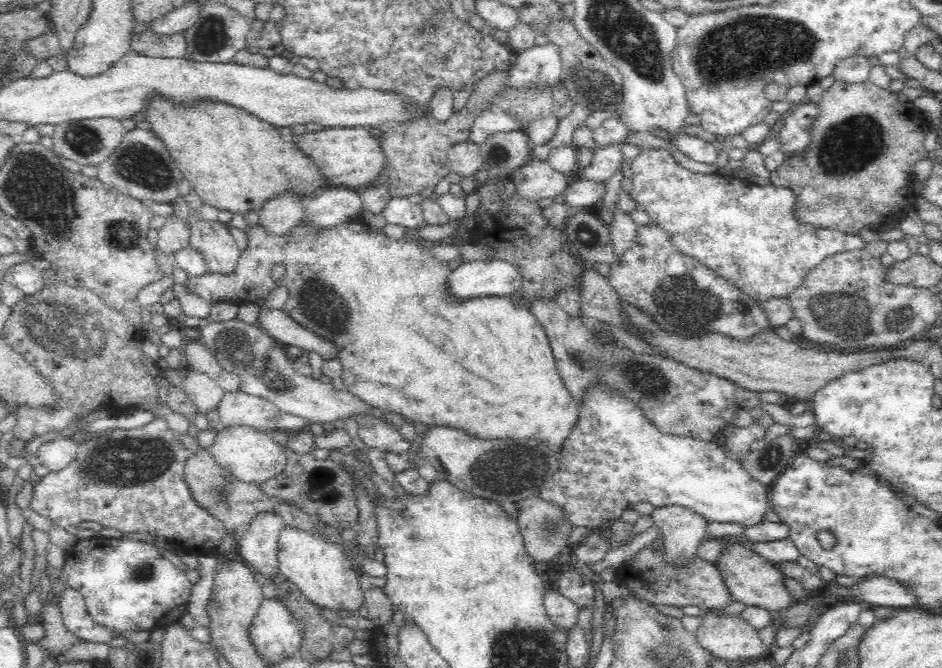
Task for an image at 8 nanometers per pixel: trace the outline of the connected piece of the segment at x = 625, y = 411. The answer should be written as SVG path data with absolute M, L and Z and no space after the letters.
M601 386L588 390L579 412L578 425L562 444L559 469L540 485L536 494L540 500L557 506L573 528L586 526L590 531L600 528L620 518L625 509L645 501L656 507L682 506L708 523L740 524L742 528L750 528L766 522L770 489L754 480L739 461L730 458L715 441L658 433L636 404L605 392Z

